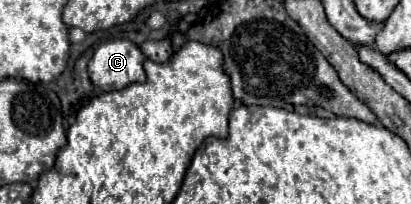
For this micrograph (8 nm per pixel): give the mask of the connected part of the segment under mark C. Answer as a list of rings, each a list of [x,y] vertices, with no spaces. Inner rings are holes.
[[[110,40],[100,44],[94,52],[88,62],[88,74],[92,84],[102,92],[122,90],[128,84],[146,80],[142,62],[144,54],[136,44],[128,40]]]

